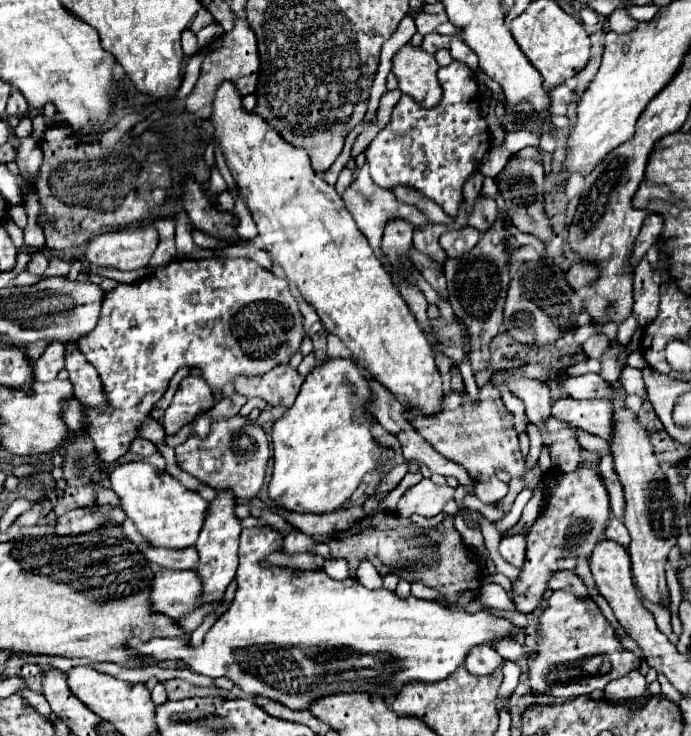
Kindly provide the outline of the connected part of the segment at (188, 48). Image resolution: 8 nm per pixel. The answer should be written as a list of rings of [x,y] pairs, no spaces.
[[[184,30],[182,32],[182,48],[184,48],[184,54],[186,56],[194,56],[200,50],[198,44],[196,44],[196,36],[190,30]]]

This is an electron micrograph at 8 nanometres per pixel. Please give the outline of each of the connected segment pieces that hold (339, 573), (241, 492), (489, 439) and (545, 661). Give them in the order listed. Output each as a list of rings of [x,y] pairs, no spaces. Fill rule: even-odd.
[[[326,557],[322,569],[335,580],[343,580],[349,577],[348,563],[344,559]]]
[[[238,414],[234,418],[220,418],[220,420],[212,422],[212,434],[206,440],[192,434],[182,446],[176,446],[176,456],[178,456],[180,468],[186,470],[188,474],[192,474],[194,478],[198,478],[200,482],[212,486],[214,490],[230,490],[234,496],[250,500],[250,498],[256,498],[256,494],[262,488],[266,464],[270,458],[270,446],[268,446],[264,430],[258,424],[250,422],[246,416]],[[202,446],[218,446],[218,460],[220,460],[218,472],[208,474],[202,468],[202,462],[200,462]]]
[[[486,384],[480,388],[478,398],[460,396],[454,390],[446,396],[448,398],[444,398],[442,408],[434,416],[426,416],[418,410],[406,410],[406,418],[420,432],[420,436],[442,456],[462,464],[478,482],[488,482],[498,470],[506,470],[510,476],[522,476],[526,468],[518,446],[518,434],[512,426],[512,414],[504,408],[500,390]]]
[[[556,590],[556,592],[554,592],[554,594],[552,594],[552,596],[550,596],[550,600],[548,600],[548,608],[546,608],[546,610],[544,610],[544,612],[542,612],[542,616],[540,616],[540,618],[538,618],[538,622],[536,622],[536,624],[538,624],[538,634],[539,634],[539,642],[538,642],[538,648],[534,648],[534,650],[532,650],[532,652],[530,652],[530,654],[528,654],[528,676],[530,676],[530,678],[532,678],[532,694],[552,694],[552,696],[562,696],[562,698],[576,698],[576,696],[582,696],[582,694],[592,694],[592,692],[594,692],[594,690],[596,690],[596,688],[600,688],[600,690],[602,690],[602,688],[604,688],[604,686],[606,686],[606,684],[608,684],[608,682],[610,682],[610,680],[614,680],[614,678],[618,678],[618,676],[620,676],[620,674],[626,674],[626,670],[628,670],[628,672],[630,672],[630,670],[638,670],[638,668],[640,668],[640,656],[636,656],[636,654],[632,654],[632,652],[626,652],[626,650],[624,650],[624,648],[622,648],[622,644],[620,644],[620,640],[618,640],[618,636],[616,636],[616,632],[614,632],[614,628],[612,628],[612,626],[610,626],[610,622],[608,622],[608,620],[606,620],[606,618],[604,618],[604,616],[602,616],[602,612],[600,610],[600,608],[598,608],[598,604],[596,604],[596,602],[594,602],[594,600],[592,600],[592,598],[590,598],[590,596],[576,596],[576,594],[570,594],[570,592],[564,592],[564,590]],[[596,654],[604,654],[604,656],[606,656],[606,658],[610,658],[610,662],[612,662],[612,668],[610,668],[610,672],[608,672],[608,674],[596,674],[596,676],[586,676],[586,674],[584,674],[584,678],[574,678],[574,680],[572,680],[572,682],[568,682],[568,686],[564,686],[564,684],[560,684],[560,682],[554,682],[554,674],[552,674],[552,672],[550,672],[550,670],[564,670],[564,665],[569,665],[572,664],[572,662],[574,662],[574,664],[572,664],[572,666],[576,666],[576,662],[584,662],[584,658],[592,658],[592,656],[596,656]]]

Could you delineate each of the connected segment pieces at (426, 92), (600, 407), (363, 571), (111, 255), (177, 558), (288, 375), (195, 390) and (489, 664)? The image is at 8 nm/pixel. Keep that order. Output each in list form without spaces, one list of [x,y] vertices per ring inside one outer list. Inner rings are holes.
[[[412,44],[402,46],[392,58],[392,74],[398,78],[398,88],[420,102],[420,106],[436,106],[442,90],[436,78],[438,64],[432,54]]]
[[[560,396],[552,404],[552,416],[568,426],[608,440],[612,434],[612,402],[604,400],[574,400]]]
[[[362,562],[358,568],[358,582],[370,590],[382,588],[382,576],[376,572],[376,568],[370,562]]]
[[[154,226],[104,232],[88,242],[86,262],[118,270],[138,270],[148,264],[156,246],[158,234]]]
[[[194,546],[184,550],[160,550],[160,548],[144,548],[142,554],[148,562],[158,564],[162,568],[176,568],[176,570],[194,570],[198,562],[198,554]]]
[[[288,364],[276,366],[264,376],[238,376],[234,386],[238,394],[248,398],[264,398],[268,406],[290,408],[300,392],[304,378]]]
[[[186,376],[186,386],[176,390],[170,408],[162,418],[166,434],[176,434],[182,426],[190,424],[202,410],[214,406],[212,388],[204,382],[202,376]]]
[[[480,644],[468,652],[468,656],[464,660],[464,668],[474,676],[486,676],[486,674],[492,674],[500,662],[502,662],[502,658],[498,656],[498,652],[492,646]]]

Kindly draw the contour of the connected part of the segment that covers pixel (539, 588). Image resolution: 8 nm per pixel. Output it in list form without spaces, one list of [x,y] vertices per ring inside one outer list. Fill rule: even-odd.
[[[582,450],[582,454],[586,462],[576,472],[556,472],[544,476],[548,508],[528,532],[526,562],[520,568],[518,578],[512,582],[512,602],[516,604],[516,610],[522,614],[528,614],[538,606],[552,574],[560,570],[574,570],[578,558],[590,558],[592,548],[596,546],[596,542],[600,542],[608,526],[610,504],[604,482],[596,474],[598,454],[588,450]]]

